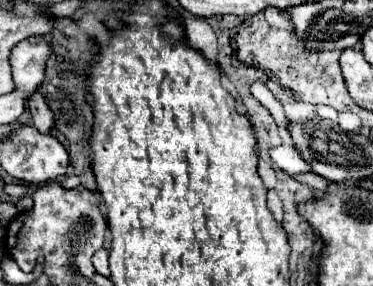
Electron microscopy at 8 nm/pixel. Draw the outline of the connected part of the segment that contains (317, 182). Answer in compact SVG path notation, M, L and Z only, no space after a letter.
M308 172L308 174L300 174L300 176L294 176L294 178L300 180L300 182L304 182L304 184L308 184L308 186L310 186L312 190L316 190L318 194L326 194L328 186L332 184L330 180L318 176L318 174L312 174L312 172Z

